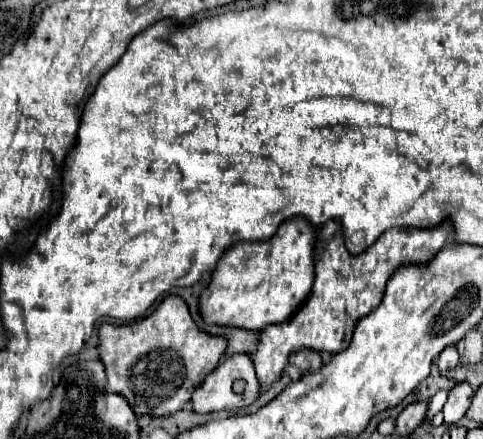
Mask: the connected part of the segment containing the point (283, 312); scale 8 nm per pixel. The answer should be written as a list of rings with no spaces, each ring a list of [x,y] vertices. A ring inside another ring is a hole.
[[[292,217],[292,219],[286,219],[268,241],[240,242],[230,247],[228,253],[218,263],[220,267],[216,267],[210,285],[200,295],[202,319],[206,323],[244,327],[252,331],[260,331],[272,323],[284,323],[286,319],[290,319],[302,307],[304,299],[308,297],[308,291],[312,289],[312,279],[316,277],[314,263],[312,263],[312,251],[316,247],[316,233],[318,229],[312,227],[308,219]]]

